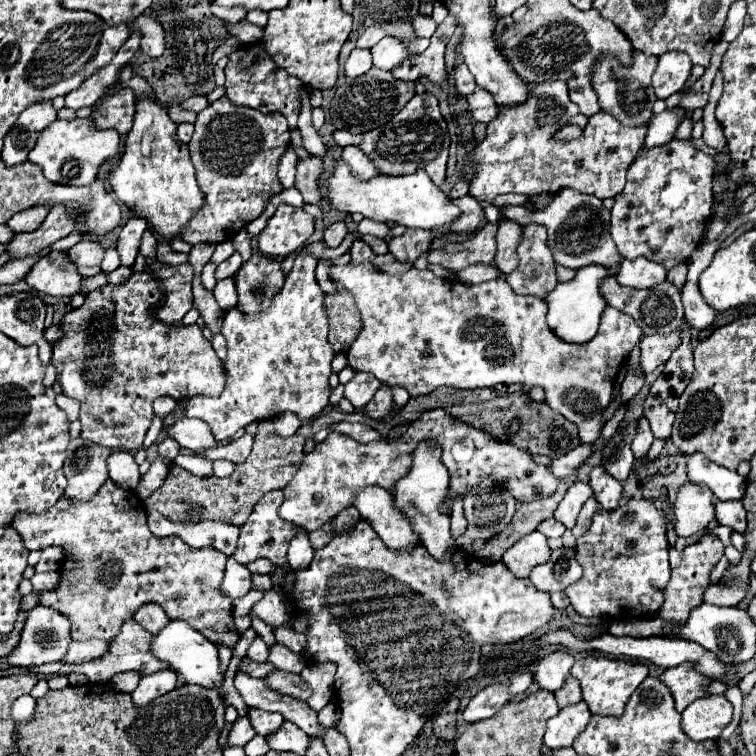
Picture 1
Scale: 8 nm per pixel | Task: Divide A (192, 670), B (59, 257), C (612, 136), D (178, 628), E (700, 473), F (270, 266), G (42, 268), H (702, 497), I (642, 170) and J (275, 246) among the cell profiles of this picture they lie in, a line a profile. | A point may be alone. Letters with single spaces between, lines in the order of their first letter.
A D
B G
C
E
F
H
I
J

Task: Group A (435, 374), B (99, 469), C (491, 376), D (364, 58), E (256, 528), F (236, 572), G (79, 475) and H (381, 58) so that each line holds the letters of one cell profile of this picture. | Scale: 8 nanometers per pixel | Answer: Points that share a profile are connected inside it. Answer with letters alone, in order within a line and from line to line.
A C
B G
D
E
F
H

